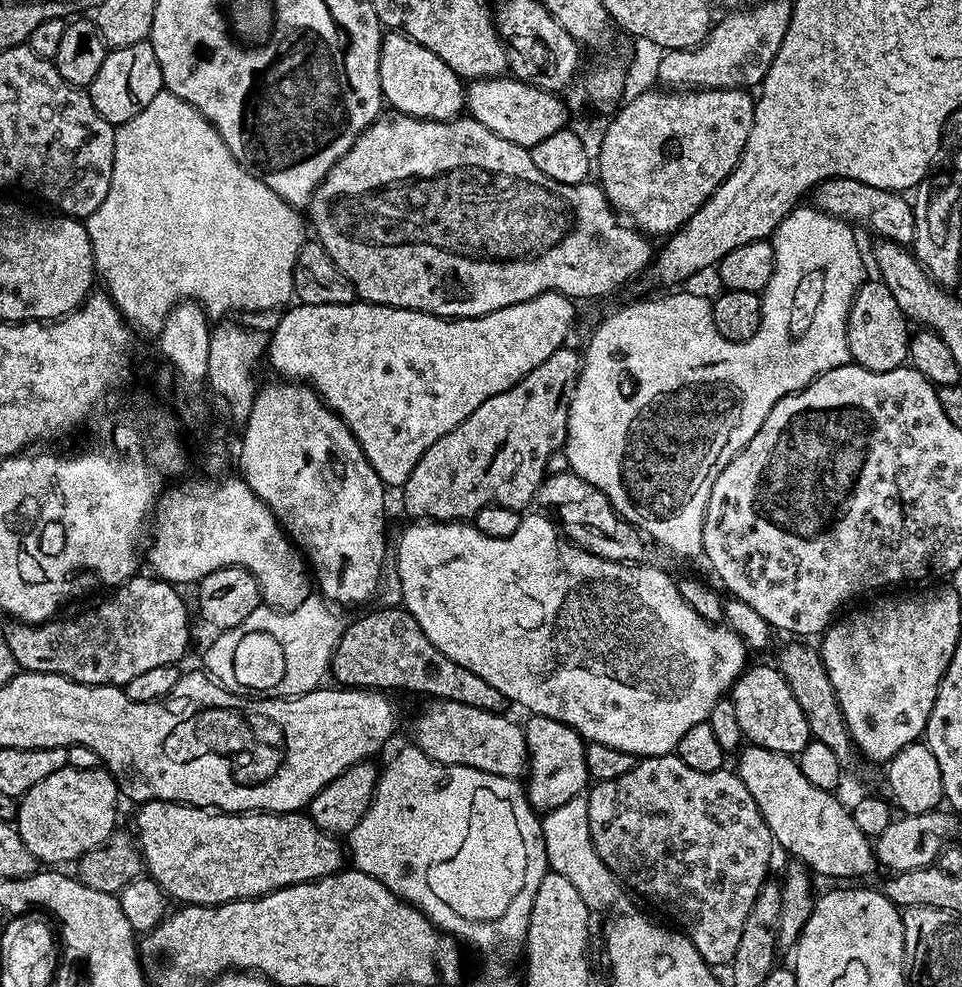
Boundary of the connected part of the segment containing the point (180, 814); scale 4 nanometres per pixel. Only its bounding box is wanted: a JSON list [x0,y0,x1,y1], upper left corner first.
[135,800,346,906]

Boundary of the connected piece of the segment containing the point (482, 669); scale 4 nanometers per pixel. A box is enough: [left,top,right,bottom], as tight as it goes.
[394,515,750,756]

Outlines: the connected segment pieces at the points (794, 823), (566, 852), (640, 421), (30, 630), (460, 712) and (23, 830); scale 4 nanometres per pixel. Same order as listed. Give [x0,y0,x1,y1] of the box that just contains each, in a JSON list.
[[738,746,877,877],[542,795,621,910],[562,206,866,556],[2,574,192,686],[412,699,528,778],[14,767,122,866]]

